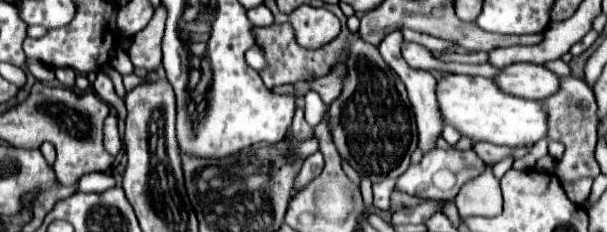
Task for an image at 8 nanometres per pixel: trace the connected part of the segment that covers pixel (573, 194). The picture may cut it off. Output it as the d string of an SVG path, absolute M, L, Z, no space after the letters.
M585 178L585 180L579 180L579 182L573 182L573 184L563 184L567 196L575 202L575 204L585 204L585 200L589 198L591 194L591 178Z

